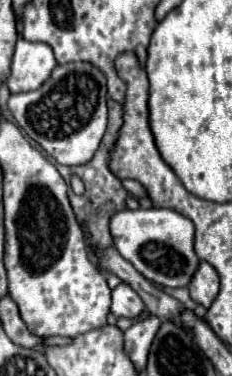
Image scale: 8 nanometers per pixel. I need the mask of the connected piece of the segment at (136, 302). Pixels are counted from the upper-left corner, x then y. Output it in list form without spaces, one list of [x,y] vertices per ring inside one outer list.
[[[119,283],[111,291],[111,313],[115,317],[135,319],[135,317],[139,317],[139,313],[143,313],[143,307],[145,305],[143,305],[141,297],[127,283]]]

